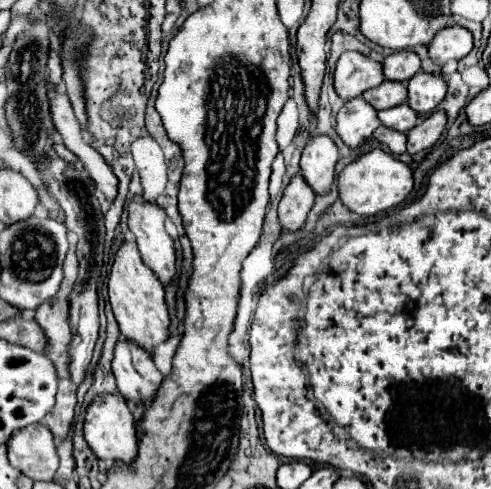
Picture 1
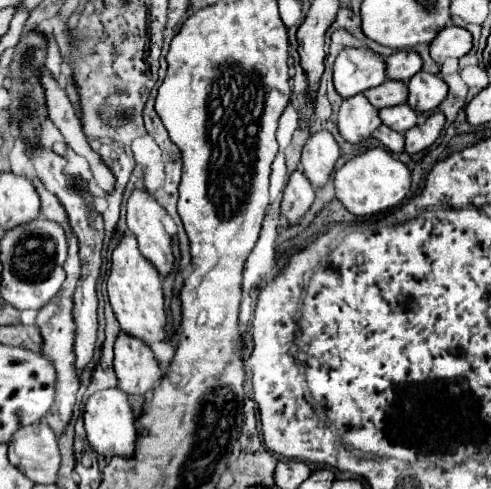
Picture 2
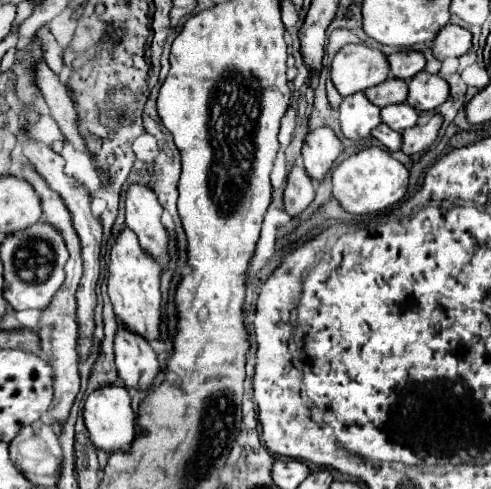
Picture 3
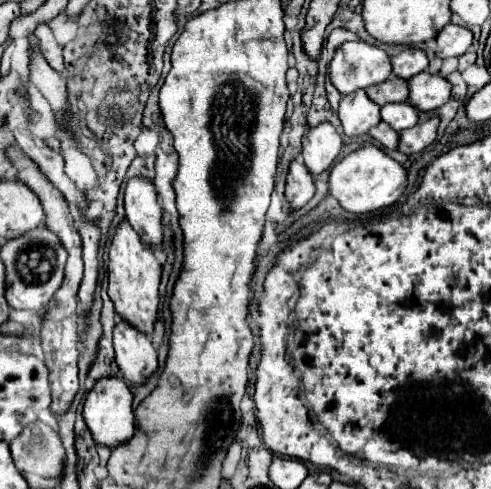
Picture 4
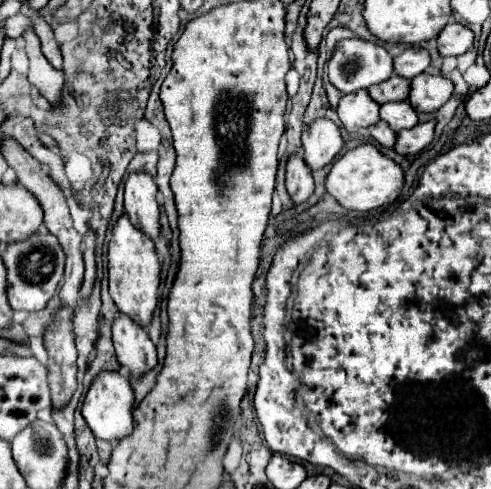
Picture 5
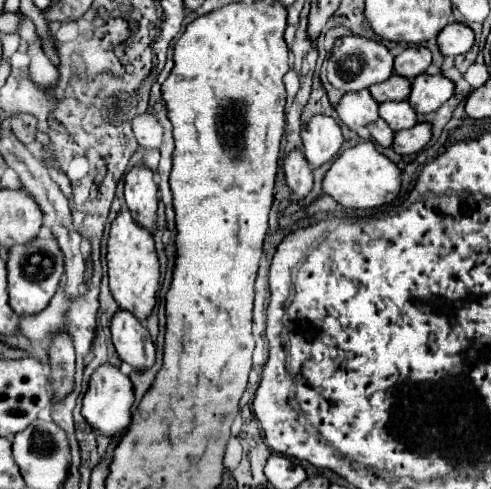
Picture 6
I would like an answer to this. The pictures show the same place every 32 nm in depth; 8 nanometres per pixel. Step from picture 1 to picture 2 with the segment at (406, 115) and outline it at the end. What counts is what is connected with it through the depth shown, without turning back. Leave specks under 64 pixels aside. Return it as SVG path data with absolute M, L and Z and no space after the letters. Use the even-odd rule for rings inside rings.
M398 104L392 108L382 108L380 118L386 126L390 126L396 132L406 132L412 126L418 124L418 114L408 104Z

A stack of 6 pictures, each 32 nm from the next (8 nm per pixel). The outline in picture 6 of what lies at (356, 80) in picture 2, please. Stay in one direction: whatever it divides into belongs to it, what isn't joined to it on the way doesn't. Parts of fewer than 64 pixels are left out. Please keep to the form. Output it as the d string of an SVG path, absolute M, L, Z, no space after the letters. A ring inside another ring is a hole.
M350 34L336 40L332 54L326 60L326 78L334 88L342 92L358 92L358 90L370 88L372 84L384 82L392 74L392 62L394 62L394 56L382 42Z

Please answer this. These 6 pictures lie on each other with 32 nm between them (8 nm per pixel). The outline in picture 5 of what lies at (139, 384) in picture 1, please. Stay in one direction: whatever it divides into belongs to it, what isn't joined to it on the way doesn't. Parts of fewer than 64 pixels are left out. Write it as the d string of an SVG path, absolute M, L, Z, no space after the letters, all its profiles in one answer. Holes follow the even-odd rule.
M118 314L112 324L112 340L118 362L128 366L130 376L142 376L156 366L156 346L148 330L136 324L130 316ZM102 372L100 376L94 376L92 386L88 394L84 396L82 416L92 428L96 438L102 438L106 442L118 442L124 436L132 432L134 420L132 420L132 404L134 404L134 392L130 386L130 380L122 376L120 372Z

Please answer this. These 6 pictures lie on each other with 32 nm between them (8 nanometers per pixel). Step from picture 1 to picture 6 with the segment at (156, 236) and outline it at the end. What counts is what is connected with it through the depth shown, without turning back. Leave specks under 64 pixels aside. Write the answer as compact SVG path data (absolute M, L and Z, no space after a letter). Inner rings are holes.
M136 164L126 174L126 206L146 230L156 228L156 208L158 208L158 186L152 178L152 170L146 164Z

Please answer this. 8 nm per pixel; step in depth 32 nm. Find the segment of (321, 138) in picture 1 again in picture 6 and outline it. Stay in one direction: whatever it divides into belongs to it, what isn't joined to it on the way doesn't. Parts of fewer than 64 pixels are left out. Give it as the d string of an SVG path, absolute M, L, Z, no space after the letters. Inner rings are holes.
M316 114L302 128L302 144L306 160L312 166L320 166L334 158L342 146L342 130L338 122L328 114Z

